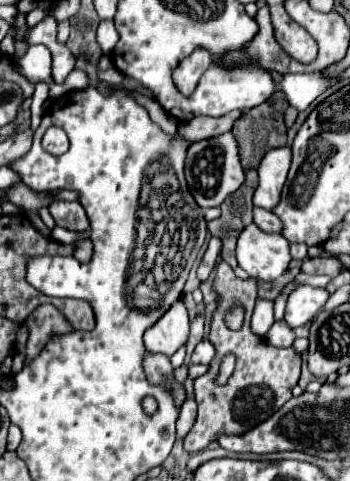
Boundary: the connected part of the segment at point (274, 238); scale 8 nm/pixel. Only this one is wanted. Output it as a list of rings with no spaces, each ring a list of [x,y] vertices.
[[[255,224],[245,226],[239,234],[235,256],[251,278],[267,282],[279,278],[291,262],[289,242],[281,234],[261,232]]]

